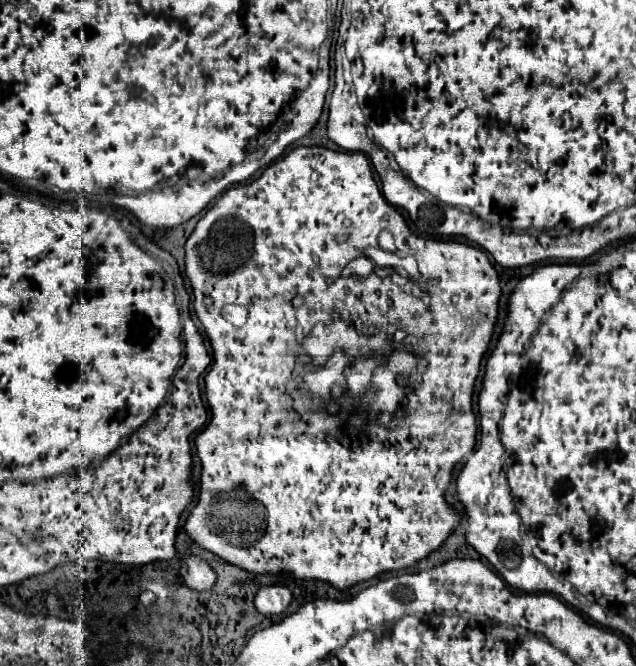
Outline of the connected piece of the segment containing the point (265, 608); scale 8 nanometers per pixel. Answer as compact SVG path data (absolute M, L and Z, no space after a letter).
M266 586L260 588L254 596L254 606L258 612L282 614L292 602L292 592L284 586Z

